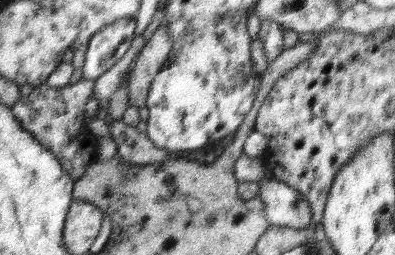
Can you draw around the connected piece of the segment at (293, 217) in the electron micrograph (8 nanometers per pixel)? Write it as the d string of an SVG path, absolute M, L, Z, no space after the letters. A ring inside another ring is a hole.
M263 179L258 198L266 203L270 224L298 229L311 224L309 202L295 188L283 182Z

